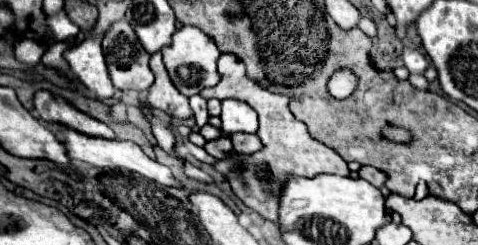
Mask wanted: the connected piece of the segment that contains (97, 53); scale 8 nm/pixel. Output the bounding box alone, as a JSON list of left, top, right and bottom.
[64,36,114,100]

